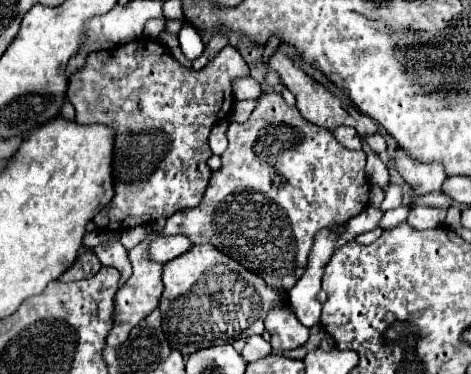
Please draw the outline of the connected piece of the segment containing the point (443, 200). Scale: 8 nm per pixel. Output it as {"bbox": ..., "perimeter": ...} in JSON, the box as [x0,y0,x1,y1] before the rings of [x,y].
{"bbox":[411,190,452,209],"perimeter":[[[412,190],[411,203],[421,203],[421,205],[447,209],[451,206],[452,199],[442,192],[435,192],[423,196],[418,196],[415,190]]]}

